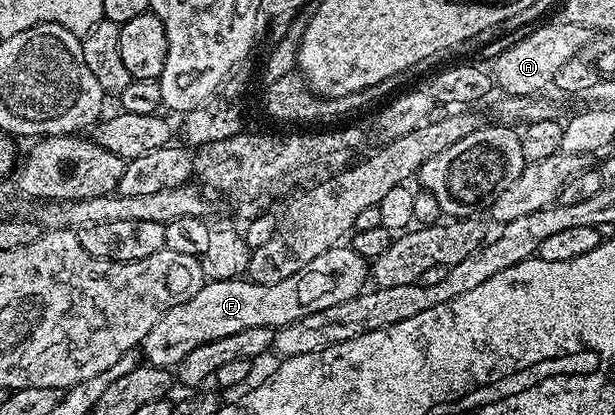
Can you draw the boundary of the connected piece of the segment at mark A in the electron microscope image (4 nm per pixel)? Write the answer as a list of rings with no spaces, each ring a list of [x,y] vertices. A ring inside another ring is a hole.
[[[557,22],[558,24],[539,23],[536,30],[532,30],[532,34],[528,34],[528,38],[524,38],[524,42],[516,42],[516,46],[508,46],[508,50],[501,52],[499,56],[495,56],[492,61],[492,75],[494,83],[505,95],[508,96],[537,96],[545,93],[544,90],[553,85],[556,78],[556,70],[560,70],[560,66],[564,66],[564,62],[568,62],[568,58],[579,55],[579,52],[592,37],[589,28],[584,26],[576,26],[565,22]]]

